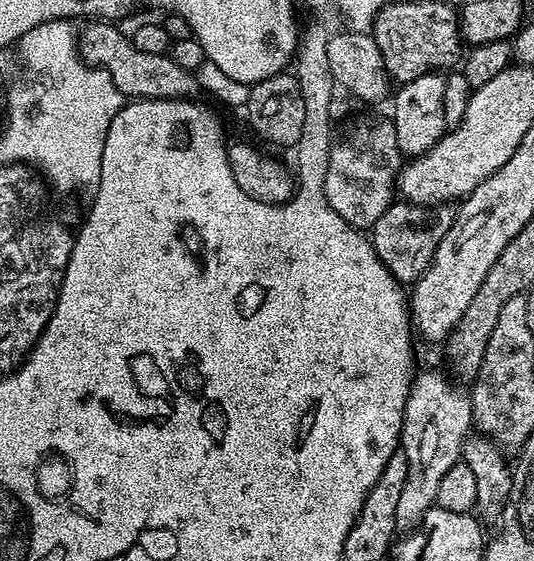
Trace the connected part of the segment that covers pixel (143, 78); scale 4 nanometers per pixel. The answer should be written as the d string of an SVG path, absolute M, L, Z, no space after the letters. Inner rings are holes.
M94 20L80 30L82 61L99 70L106 70L120 88L123 99L145 100L148 98L184 98L199 93L200 87L191 71L181 67L166 54L140 52L129 37L117 30L110 20Z

